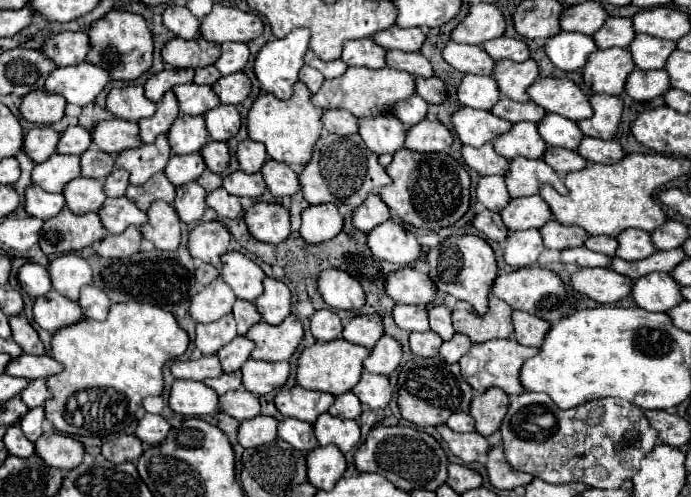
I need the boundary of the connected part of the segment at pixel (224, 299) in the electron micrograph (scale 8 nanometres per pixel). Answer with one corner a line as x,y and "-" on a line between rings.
215,278
209,286
205,286
201,292
197,292
191,298
189,314
195,322
209,324
225,314
231,314
233,302
235,302
233,290
221,278

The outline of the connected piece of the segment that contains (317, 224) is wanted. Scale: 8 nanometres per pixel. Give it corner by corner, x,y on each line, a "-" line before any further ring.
315,204
307,206
303,212
303,222
299,234
309,244
319,244
335,238
343,228
343,216
335,204

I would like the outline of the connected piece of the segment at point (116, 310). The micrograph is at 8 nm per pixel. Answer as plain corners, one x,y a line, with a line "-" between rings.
121,302
109,308
103,322
83,318
71,326
59,328
51,338
53,358
63,364
61,374
47,378
51,398
45,400
45,418
63,434
69,436
99,436
115,438
121,430
135,422
135,414
145,396
159,396
163,390
161,368
165,362
181,356
189,346
189,336
179,328
173,314
139,302

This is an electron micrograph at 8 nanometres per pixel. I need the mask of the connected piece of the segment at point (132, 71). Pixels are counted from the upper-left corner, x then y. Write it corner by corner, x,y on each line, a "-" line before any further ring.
113,10
113,14
107,14
105,18
101,18
101,22
93,22
93,26
89,26
87,30
87,36
89,36
89,54
85,60
107,70
113,80
131,82
151,66
153,38
145,18
139,14
127,10

